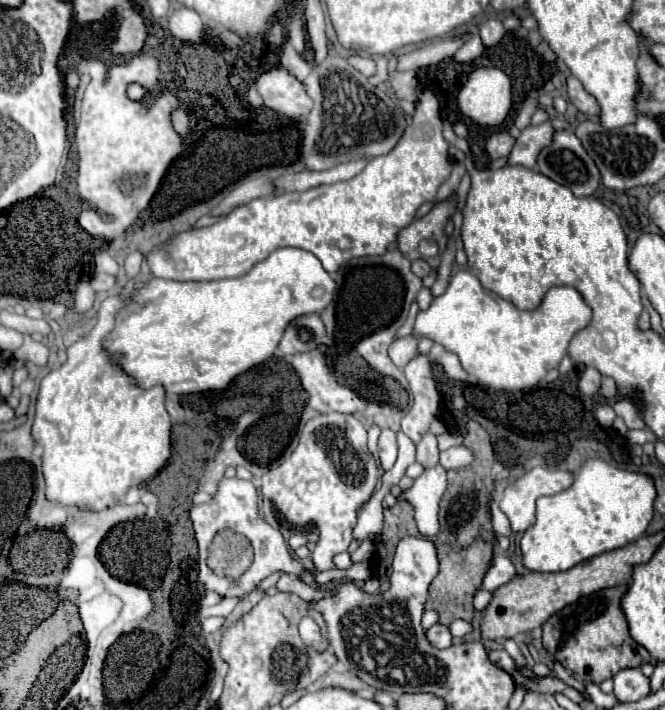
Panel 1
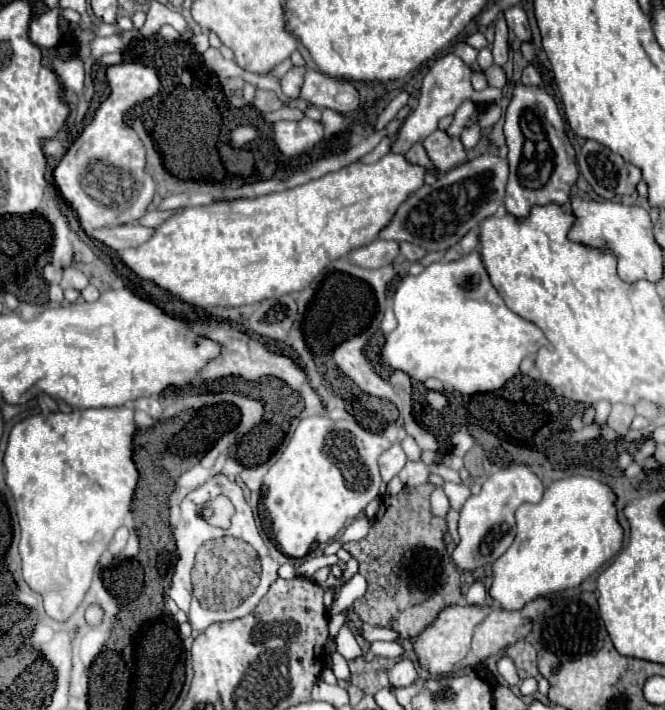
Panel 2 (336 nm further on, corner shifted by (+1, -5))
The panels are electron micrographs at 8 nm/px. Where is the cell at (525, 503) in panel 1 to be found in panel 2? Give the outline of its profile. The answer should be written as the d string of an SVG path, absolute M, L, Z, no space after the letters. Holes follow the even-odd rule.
M511 465L505 467L497 473L493 473L491 477L485 479L481 493L479 495L471 495L463 509L461 509L461 517L457 523L457 531L459 531L459 543L455 545L453 553L451 553L451 561L455 563L457 571L475 571L477 567L483 567L487 563L491 563L491 557L483 557L479 553L479 545L481 541L489 535L489 531L493 527L497 527L497 553L495 559L501 557L507 547L513 543L515 539L515 511L521 503L539 503L541 495L543 495L545 487L541 483L541 479L525 465Z

